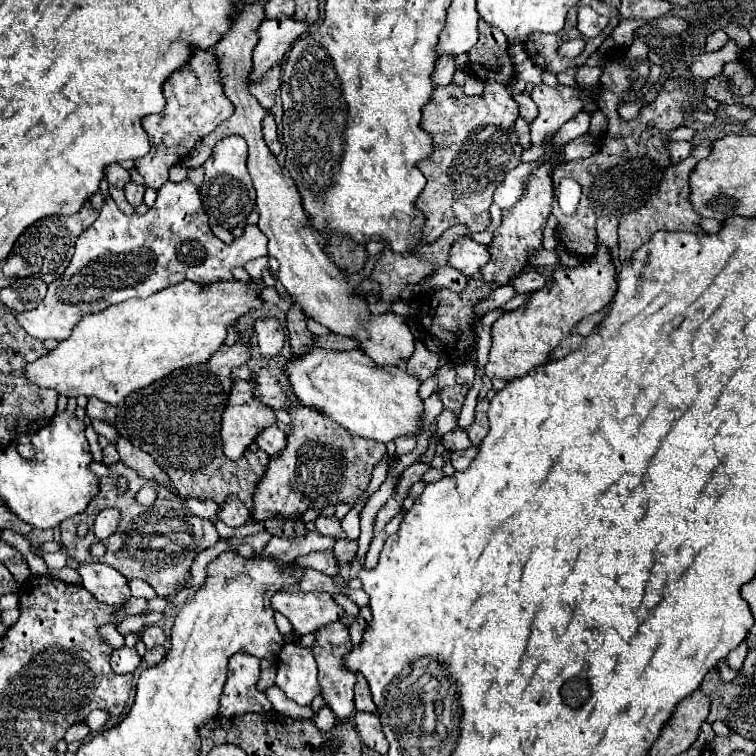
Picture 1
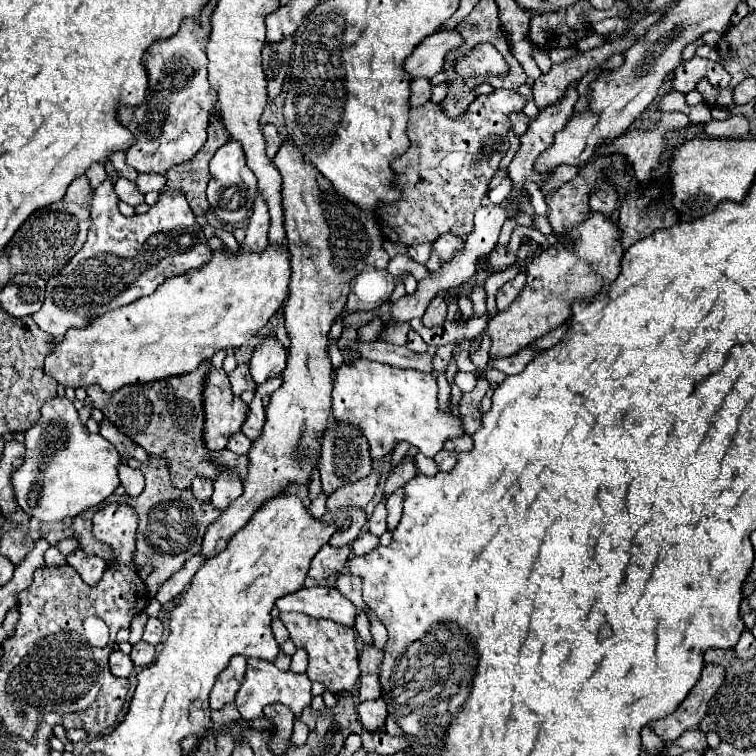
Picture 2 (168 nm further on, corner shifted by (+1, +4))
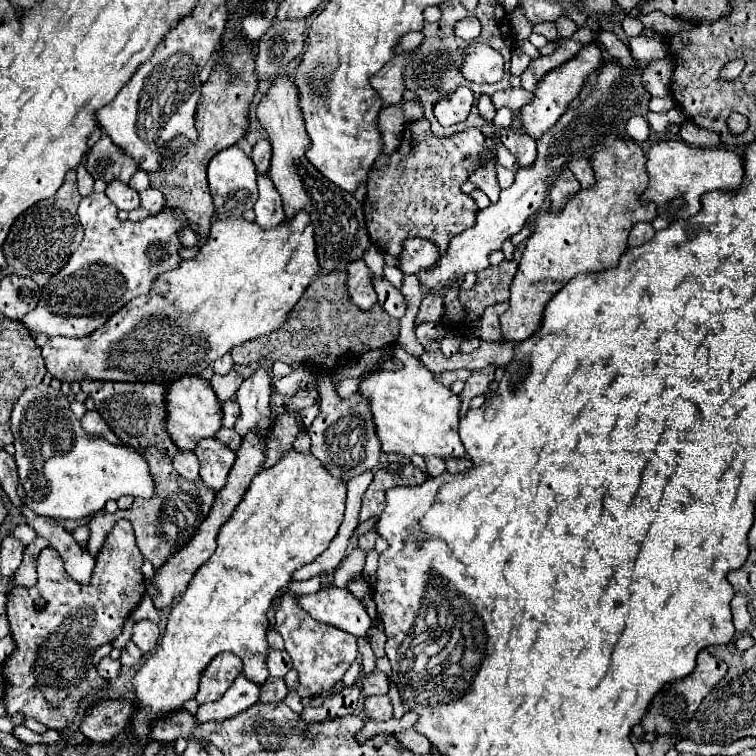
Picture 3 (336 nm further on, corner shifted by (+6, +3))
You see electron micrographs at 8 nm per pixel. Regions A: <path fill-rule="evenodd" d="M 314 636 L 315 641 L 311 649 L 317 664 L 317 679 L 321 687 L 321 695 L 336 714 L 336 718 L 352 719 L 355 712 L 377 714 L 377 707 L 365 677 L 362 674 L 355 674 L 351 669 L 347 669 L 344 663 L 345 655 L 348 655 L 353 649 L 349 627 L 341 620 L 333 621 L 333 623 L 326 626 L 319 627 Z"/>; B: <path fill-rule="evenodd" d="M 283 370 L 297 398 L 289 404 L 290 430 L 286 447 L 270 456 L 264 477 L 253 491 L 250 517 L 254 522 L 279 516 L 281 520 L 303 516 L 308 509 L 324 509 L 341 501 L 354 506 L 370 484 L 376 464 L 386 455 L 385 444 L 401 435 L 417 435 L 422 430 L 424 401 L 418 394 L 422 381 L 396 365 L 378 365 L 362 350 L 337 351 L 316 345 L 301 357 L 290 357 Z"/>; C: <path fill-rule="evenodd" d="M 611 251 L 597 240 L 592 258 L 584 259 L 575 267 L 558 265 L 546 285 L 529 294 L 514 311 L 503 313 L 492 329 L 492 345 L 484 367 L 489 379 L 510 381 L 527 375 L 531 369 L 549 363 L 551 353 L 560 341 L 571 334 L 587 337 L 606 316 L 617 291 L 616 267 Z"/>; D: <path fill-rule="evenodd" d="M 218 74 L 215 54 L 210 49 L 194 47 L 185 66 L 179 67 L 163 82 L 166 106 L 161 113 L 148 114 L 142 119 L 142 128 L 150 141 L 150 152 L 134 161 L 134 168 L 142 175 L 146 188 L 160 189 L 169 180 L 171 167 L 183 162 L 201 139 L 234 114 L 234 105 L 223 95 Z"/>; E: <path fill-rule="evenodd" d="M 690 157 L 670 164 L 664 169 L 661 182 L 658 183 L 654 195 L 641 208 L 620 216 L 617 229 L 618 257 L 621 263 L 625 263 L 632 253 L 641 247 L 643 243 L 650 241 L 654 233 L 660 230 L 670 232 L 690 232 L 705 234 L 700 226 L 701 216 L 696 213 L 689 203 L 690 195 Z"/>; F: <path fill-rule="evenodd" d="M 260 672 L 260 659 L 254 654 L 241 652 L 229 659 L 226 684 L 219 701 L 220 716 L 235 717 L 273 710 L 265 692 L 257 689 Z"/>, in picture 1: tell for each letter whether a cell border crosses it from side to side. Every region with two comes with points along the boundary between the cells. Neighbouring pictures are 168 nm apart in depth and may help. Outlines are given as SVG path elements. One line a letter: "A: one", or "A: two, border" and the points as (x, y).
A: two, border (357, 674), (353, 687), (355, 711)
B: two, border (297, 400), (313, 406), (324, 415), (338, 422), (352, 434), (385, 443)
C: two, border (607, 308), (605, 307), (587, 314), (571, 330), (572, 333)
D: one
E: one
F: one

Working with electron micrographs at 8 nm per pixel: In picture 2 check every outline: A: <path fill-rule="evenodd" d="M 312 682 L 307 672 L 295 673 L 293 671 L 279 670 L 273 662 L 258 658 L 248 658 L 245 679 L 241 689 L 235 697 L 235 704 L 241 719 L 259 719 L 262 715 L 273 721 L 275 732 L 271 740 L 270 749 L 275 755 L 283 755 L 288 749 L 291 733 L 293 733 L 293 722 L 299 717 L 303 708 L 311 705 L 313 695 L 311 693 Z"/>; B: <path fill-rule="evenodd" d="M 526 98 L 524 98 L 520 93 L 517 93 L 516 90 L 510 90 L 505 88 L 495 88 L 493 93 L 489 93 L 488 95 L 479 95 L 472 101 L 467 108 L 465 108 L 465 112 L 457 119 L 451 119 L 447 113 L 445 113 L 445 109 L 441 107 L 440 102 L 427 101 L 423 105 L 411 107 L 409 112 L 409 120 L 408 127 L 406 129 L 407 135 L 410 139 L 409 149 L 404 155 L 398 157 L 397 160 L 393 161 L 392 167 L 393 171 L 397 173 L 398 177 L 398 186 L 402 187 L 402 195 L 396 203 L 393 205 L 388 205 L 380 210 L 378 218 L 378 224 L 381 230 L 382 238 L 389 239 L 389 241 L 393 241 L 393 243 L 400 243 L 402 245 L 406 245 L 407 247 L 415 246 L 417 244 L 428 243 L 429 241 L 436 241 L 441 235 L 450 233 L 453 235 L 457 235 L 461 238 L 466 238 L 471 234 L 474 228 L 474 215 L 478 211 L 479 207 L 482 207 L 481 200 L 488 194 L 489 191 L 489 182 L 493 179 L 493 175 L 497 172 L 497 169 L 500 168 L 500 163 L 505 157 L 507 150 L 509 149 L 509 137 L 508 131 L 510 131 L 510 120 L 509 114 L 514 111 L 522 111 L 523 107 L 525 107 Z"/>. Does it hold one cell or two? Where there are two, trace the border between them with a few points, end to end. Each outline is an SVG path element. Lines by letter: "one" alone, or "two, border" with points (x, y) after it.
A: two, border (263, 714), (261, 711), (268, 704), (280, 702), (295, 716)
B: one

